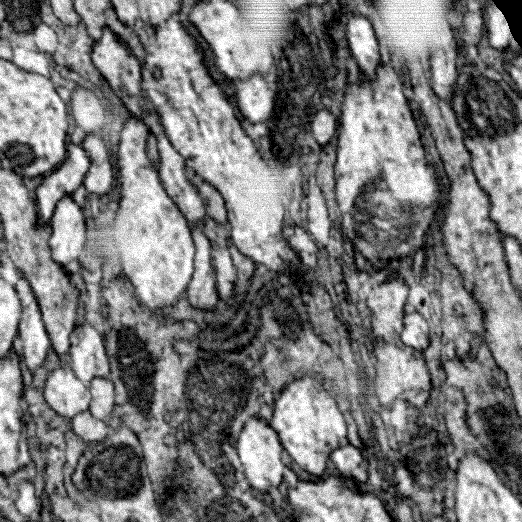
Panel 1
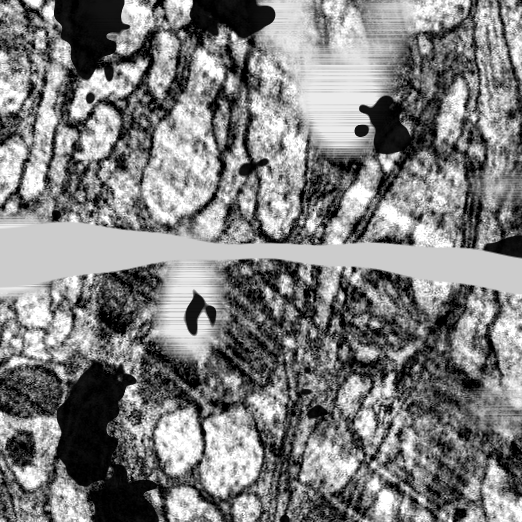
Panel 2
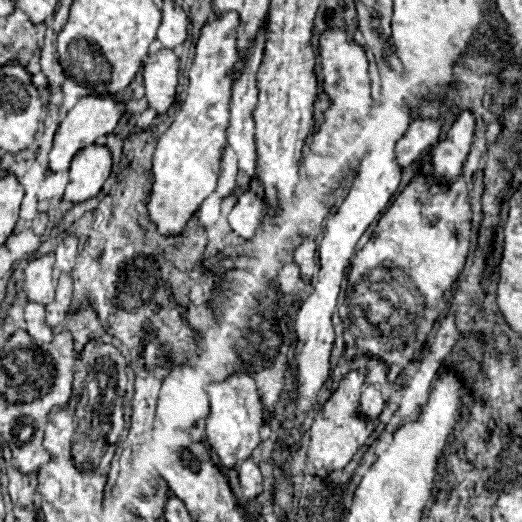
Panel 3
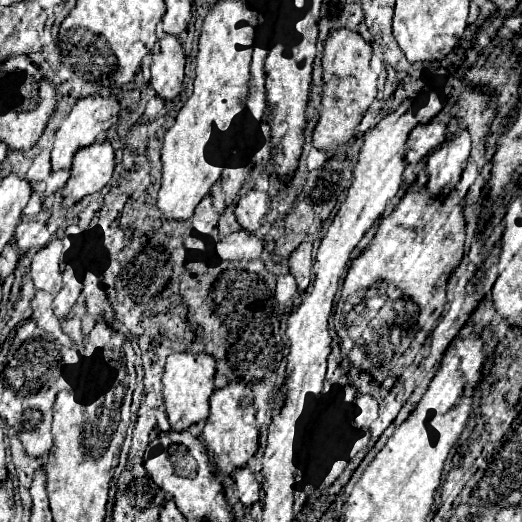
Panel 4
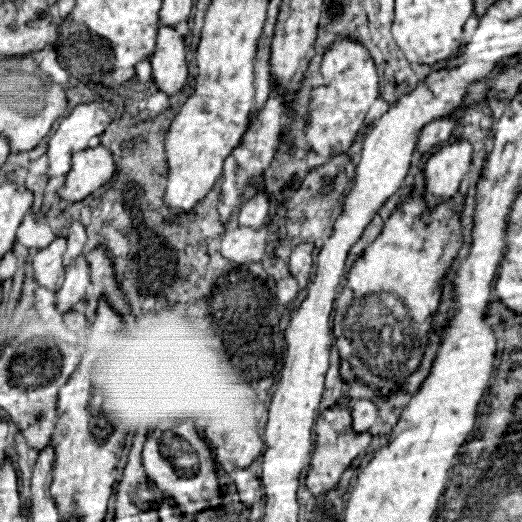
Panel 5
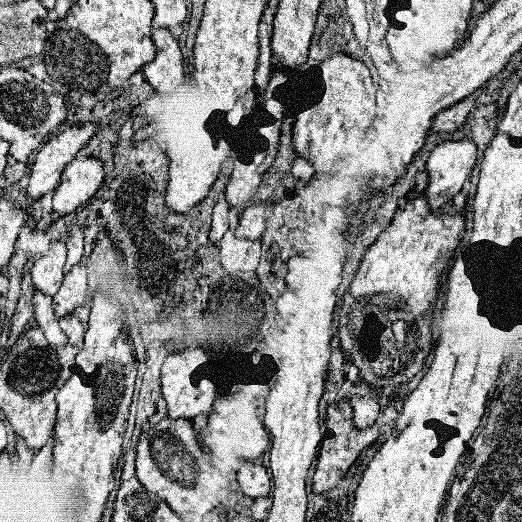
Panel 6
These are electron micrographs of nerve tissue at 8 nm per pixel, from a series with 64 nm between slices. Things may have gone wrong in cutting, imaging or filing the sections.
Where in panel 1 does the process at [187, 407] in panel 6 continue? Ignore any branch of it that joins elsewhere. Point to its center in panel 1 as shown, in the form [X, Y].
[259, 446]

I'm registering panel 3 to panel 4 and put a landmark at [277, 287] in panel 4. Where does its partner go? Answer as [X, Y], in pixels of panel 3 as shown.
[281, 280]

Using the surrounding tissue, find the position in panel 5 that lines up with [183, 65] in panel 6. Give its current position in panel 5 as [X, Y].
[188, 56]

